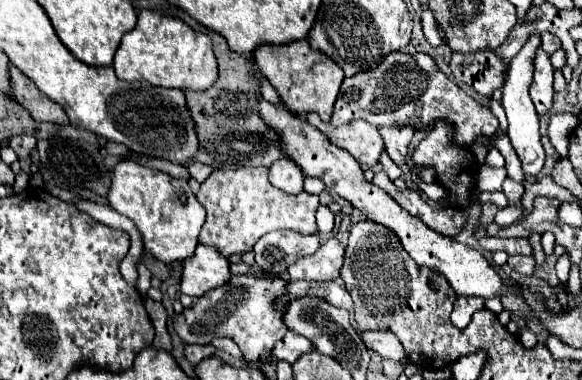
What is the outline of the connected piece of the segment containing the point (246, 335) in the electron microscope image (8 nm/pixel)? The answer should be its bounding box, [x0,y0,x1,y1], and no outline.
[173,276,287,362]

